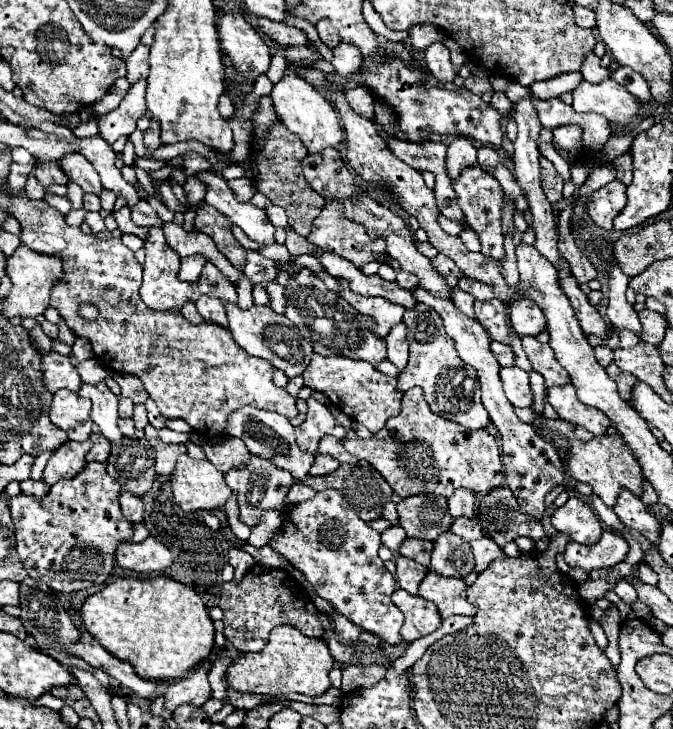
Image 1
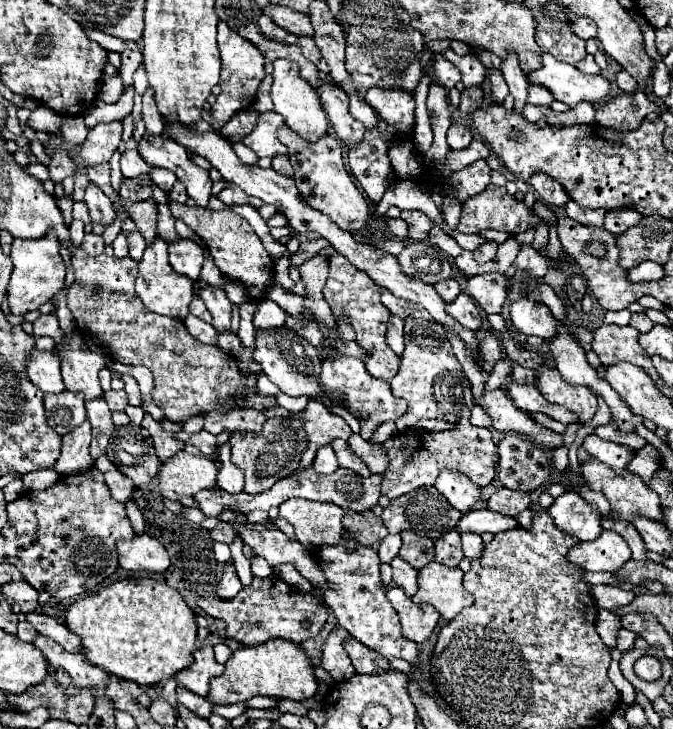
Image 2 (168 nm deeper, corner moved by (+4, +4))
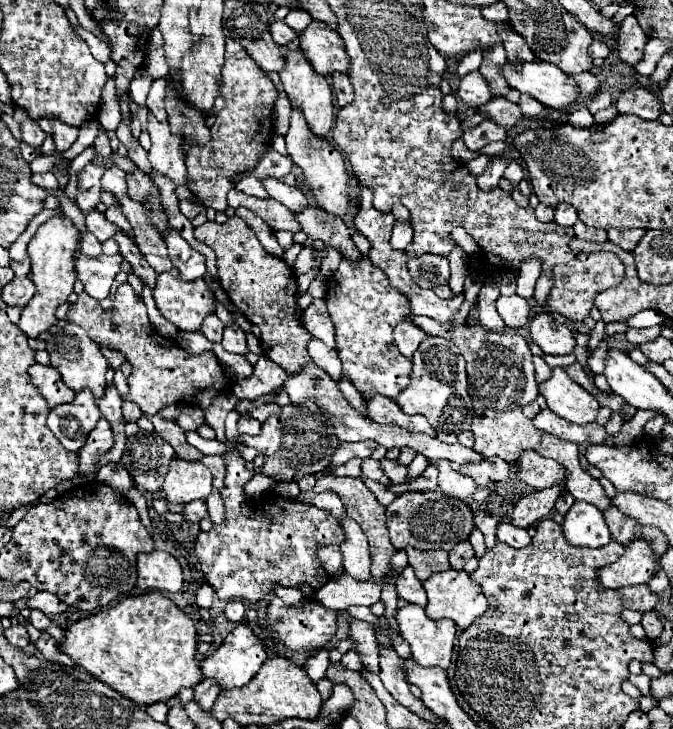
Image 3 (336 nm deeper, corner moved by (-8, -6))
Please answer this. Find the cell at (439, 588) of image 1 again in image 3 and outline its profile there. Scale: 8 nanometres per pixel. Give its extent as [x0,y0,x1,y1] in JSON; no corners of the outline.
[424,570,488,630]

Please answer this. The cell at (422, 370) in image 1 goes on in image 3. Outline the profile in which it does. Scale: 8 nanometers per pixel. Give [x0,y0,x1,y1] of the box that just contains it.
[394,336,472,432]

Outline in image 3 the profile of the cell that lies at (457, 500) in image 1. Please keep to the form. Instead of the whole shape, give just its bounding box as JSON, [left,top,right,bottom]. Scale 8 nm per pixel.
[430,460,478,504]

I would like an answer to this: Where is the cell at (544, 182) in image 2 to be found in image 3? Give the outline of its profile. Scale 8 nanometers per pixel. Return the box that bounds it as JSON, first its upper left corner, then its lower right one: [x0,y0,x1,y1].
[554,202,578,226]

